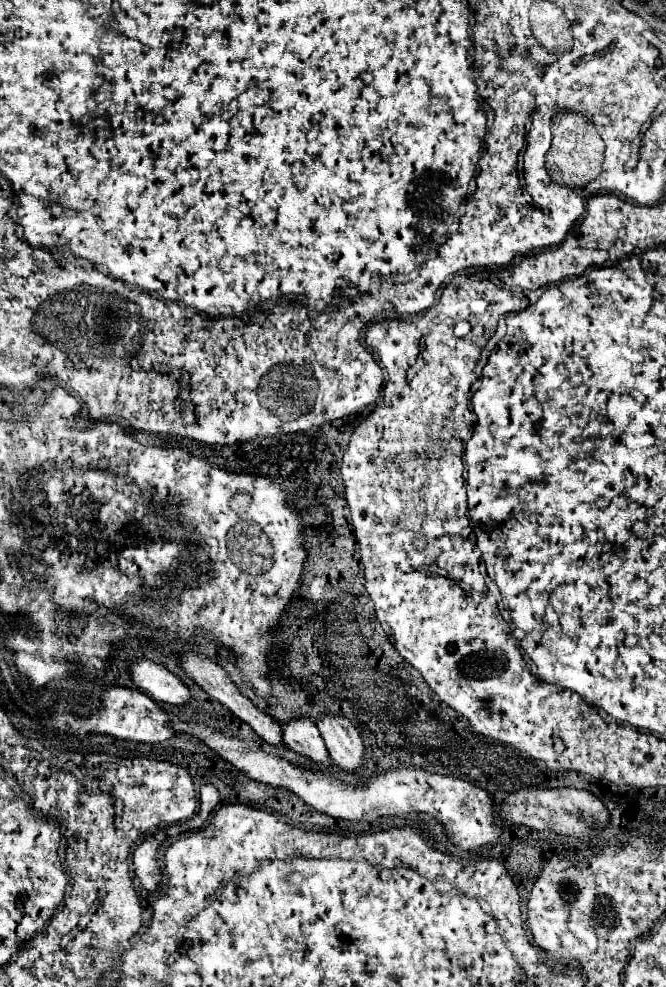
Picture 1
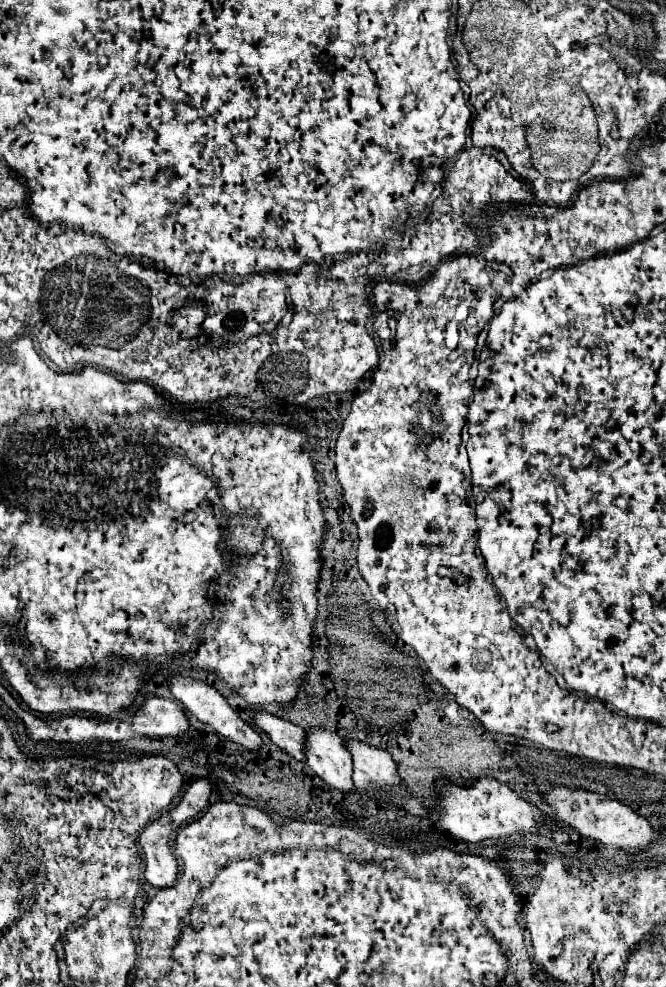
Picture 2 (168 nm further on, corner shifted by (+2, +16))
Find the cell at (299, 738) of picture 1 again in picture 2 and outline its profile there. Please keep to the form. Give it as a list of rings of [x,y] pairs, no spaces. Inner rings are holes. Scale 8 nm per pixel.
[[[310,728],[306,732],[306,764],[330,788],[342,792],[350,792],[354,788],[352,760],[340,736],[334,736],[324,728]]]

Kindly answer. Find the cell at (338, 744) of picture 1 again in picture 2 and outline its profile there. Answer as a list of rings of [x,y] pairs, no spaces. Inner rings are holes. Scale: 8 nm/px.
[[[346,738],[344,746],[352,756],[352,766],[354,766],[352,778],[356,790],[390,788],[400,784],[400,776],[396,772],[396,764],[390,752],[378,750],[354,738]]]

